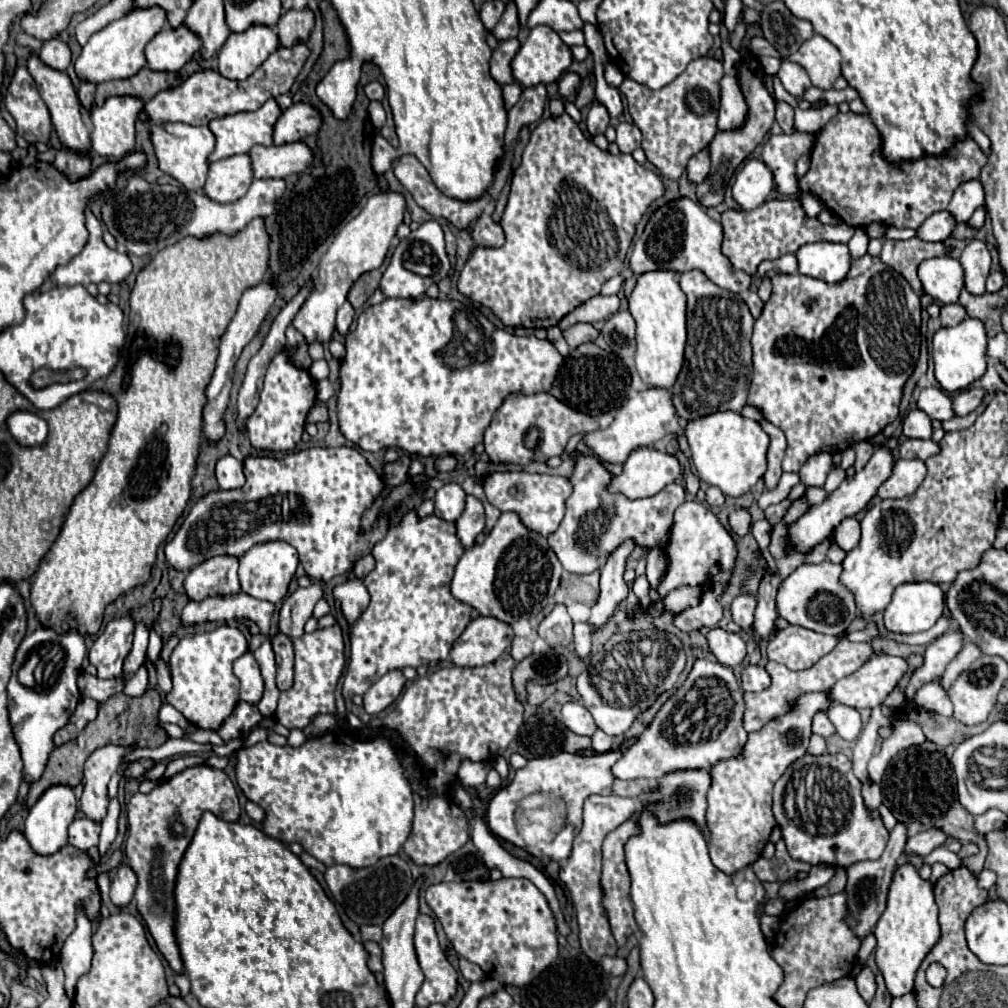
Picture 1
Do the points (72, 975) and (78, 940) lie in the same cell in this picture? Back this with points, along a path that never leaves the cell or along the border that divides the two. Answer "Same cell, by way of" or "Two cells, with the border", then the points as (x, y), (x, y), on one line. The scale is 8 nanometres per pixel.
Same cell, by way of (76, 958)

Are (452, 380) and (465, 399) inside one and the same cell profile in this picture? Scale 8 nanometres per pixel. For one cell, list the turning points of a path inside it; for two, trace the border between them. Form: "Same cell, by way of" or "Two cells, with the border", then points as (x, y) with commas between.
Same cell, by way of (457, 388)

